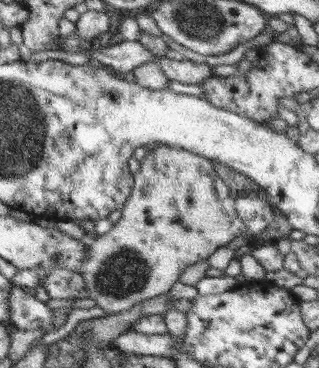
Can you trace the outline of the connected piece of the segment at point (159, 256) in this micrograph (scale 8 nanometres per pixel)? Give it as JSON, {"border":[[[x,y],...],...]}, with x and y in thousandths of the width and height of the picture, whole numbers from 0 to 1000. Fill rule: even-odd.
{"border":[[[495,394],[470,399],[464,416],[439,438],[436,462],[417,476],[420,497],[411,514],[411,527],[392,546],[392,560],[376,571],[382,576],[379,592],[364,606],[354,606],[348,625],[335,636],[304,641],[298,652],[279,655],[273,677],[263,677],[263,701],[251,715],[251,747],[266,766],[266,791],[279,813],[298,815],[304,834],[335,848],[339,856],[361,856],[376,848],[417,840],[429,826],[464,815],[467,810],[520,799],[533,791],[539,777],[561,764],[561,750],[580,736],[580,728],[646,709],[680,674],[712,668],[718,658],[730,655],[743,639],[762,639],[774,658],[796,668],[818,668],[824,663],[824,636],[787,636],[762,598],[737,582],[737,541],[743,541],[746,519],[718,511],[712,497],[680,473],[668,457],[665,438],[624,424],[608,413],[592,413],[561,399],[536,399],[517,394]]]}

